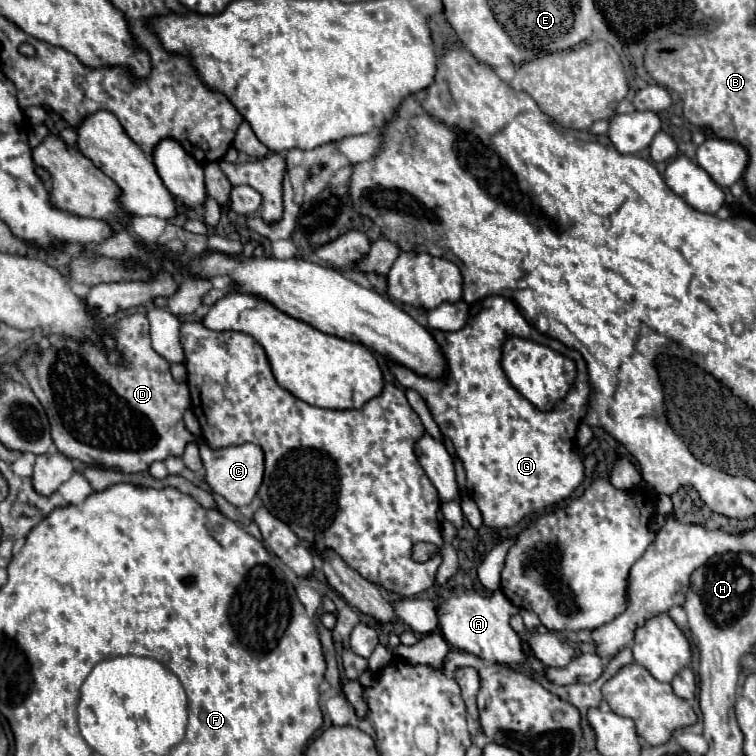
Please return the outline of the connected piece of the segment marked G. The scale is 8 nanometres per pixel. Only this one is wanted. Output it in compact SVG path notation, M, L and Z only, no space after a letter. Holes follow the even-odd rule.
M501 295L485 297L473 303L463 329L453 333L431 329L431 333L447 361L447 373L443 379L417 375L415 371L397 363L387 365L403 387L415 389L425 399L441 433L453 441L465 467L467 493L477 503L483 515L483 525L495 531L509 529L515 527L523 517L569 499L585 477L583 461L575 453L577 429L573 429L581 423L589 407L587 401L591 383L585 359L573 349L567 351L567 347L557 339L539 333L525 321L515 303ZM509 335L519 335L525 339L531 337L537 343L555 345L559 353L575 359L575 389L571 389L565 401L557 403L553 411L537 411L535 405L523 399L523 395L519 395L507 381L499 361L501 343Z

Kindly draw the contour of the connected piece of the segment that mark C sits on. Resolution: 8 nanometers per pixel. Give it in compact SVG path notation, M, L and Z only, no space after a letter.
M203 439L199 443L199 451L201 451L201 459L203 459L203 465L205 465L205 471L207 471L205 479L207 479L209 487L215 493L223 495L235 507L249 505L253 501L253 497L257 495L259 485L263 481L263 451L257 445L253 445L253 443L213 449Z

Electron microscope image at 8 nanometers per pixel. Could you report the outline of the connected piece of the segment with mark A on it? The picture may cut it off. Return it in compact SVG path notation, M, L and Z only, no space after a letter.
M453 587L437 603L437 617L439 617L441 633L445 629L443 637L453 649L475 653L489 661L505 663L511 667L525 663L523 641L517 637L517 633L509 625L511 615L517 611L519 609L501 591L495 591L491 597L481 597L475 591Z

